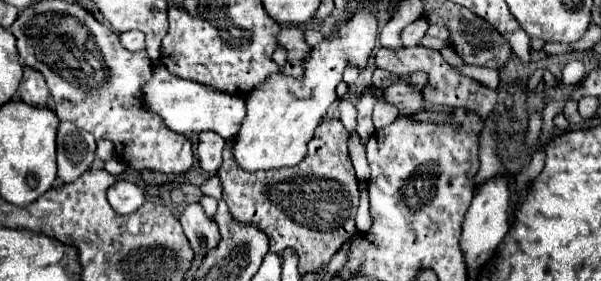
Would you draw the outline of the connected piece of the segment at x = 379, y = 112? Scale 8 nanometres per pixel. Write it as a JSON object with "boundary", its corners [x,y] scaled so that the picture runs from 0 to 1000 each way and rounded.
{"boundary":[[[626,370],[619,399],[619,434],[626,463],[636,463],[639,448],[652,441],[662,420],[662,391],[652,370]]]}

